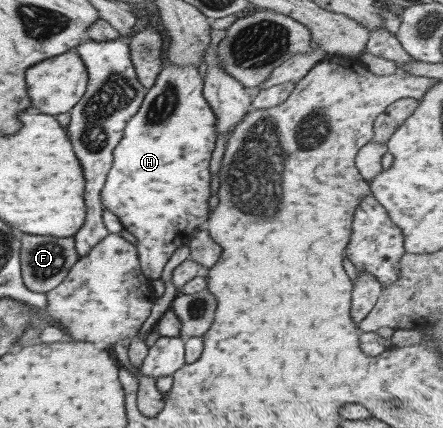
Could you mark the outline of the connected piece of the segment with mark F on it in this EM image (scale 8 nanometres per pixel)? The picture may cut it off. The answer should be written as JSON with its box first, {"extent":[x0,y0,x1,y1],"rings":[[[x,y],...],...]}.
{"extent":[20,234,79,293],"rings":[[[22,234],[20,236],[20,262],[23,283],[32,292],[47,293],[56,288],[79,259],[74,237],[56,238]]]}

